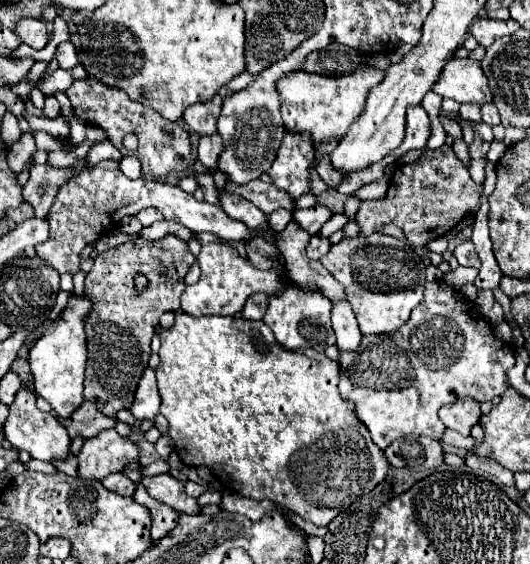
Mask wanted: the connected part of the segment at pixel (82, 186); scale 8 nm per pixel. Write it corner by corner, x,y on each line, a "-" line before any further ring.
84,160
76,162
74,168
78,176
74,176
68,184
64,184
50,208
46,220
50,224
50,238
36,246
38,256
54,266
60,274
70,272
76,274
80,270
80,252
90,244
96,242
104,234
104,229
115,229
124,216
134,216
144,208
158,208
166,220
178,222
188,230
196,232
212,232
224,242
242,242
248,244
252,240
252,232
240,220
228,218
222,208
212,206
208,202
198,202
192,194
186,194
178,186
152,182
148,178
130,180
126,178
116,160
106,160
96,164
92,170
84,170

